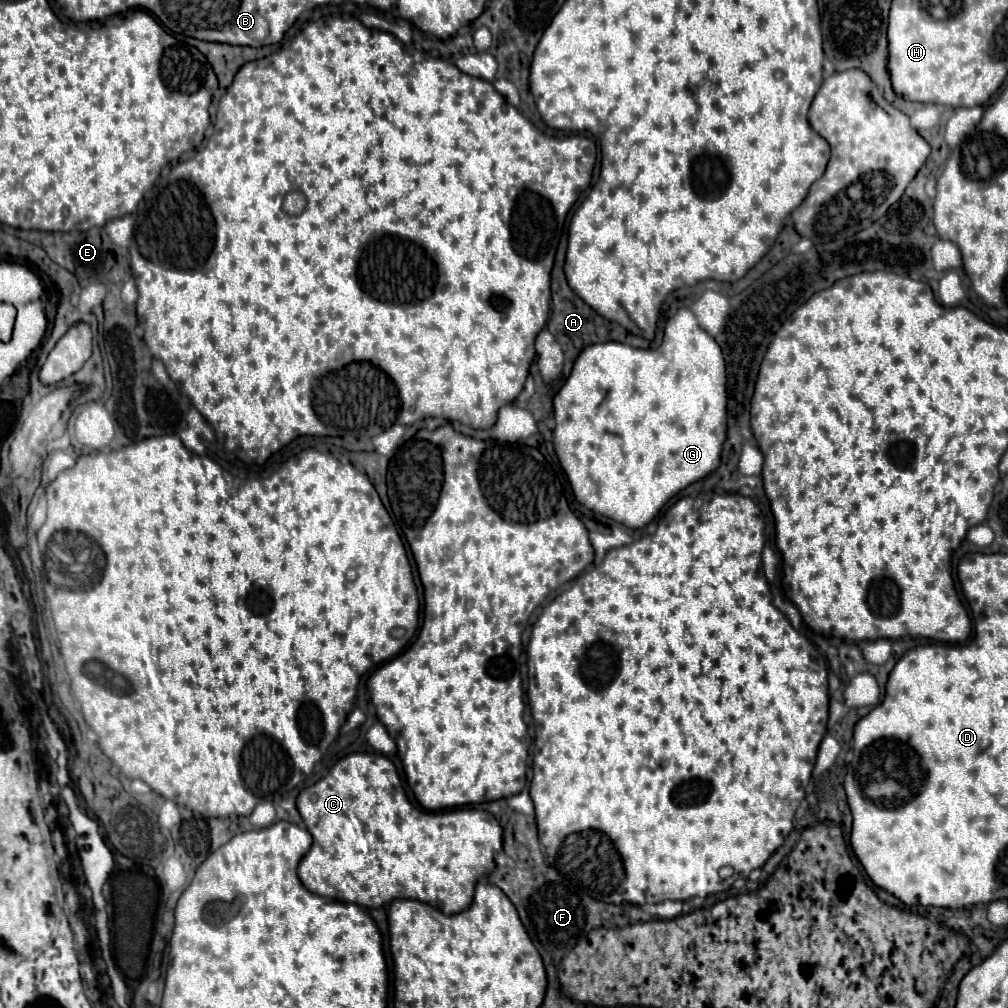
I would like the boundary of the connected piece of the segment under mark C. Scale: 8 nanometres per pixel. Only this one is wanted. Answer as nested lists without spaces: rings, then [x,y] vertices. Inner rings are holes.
[[[350,754],[342,760],[336,762],[336,766],[330,770],[328,776],[324,776],[320,782],[316,782],[314,786],[310,788],[304,788],[298,796],[298,812],[300,816],[304,818],[306,822],[306,828],[308,832],[312,834],[314,842],[312,842],[312,848],[308,850],[308,854],[302,858],[300,866],[298,866],[298,876],[302,880],[302,884],[318,894],[318,896],[324,896],[324,898],[332,898],[332,900],[340,900],[340,902],[352,902],[352,904],[358,904],[362,908],[382,908],[382,906],[390,906],[394,900],[400,900],[400,898],[406,898],[406,900],[418,900],[418,902],[424,902],[424,904],[430,904],[432,908],[440,910],[442,914],[446,916],[452,916],[452,914],[458,914],[458,912],[464,912],[470,908],[472,900],[474,900],[474,888],[478,884],[478,880],[482,876],[488,876],[494,868],[496,868],[496,856],[498,852],[502,852],[504,848],[504,834],[502,834],[502,826],[498,824],[498,820],[486,812],[486,810],[476,810],[476,808],[458,808],[458,810],[446,810],[446,812],[428,812],[428,810],[422,810],[422,808],[416,808],[410,804],[404,788],[402,788],[402,782],[398,778],[398,772],[394,768],[394,764],[382,756],[382,754]]]

